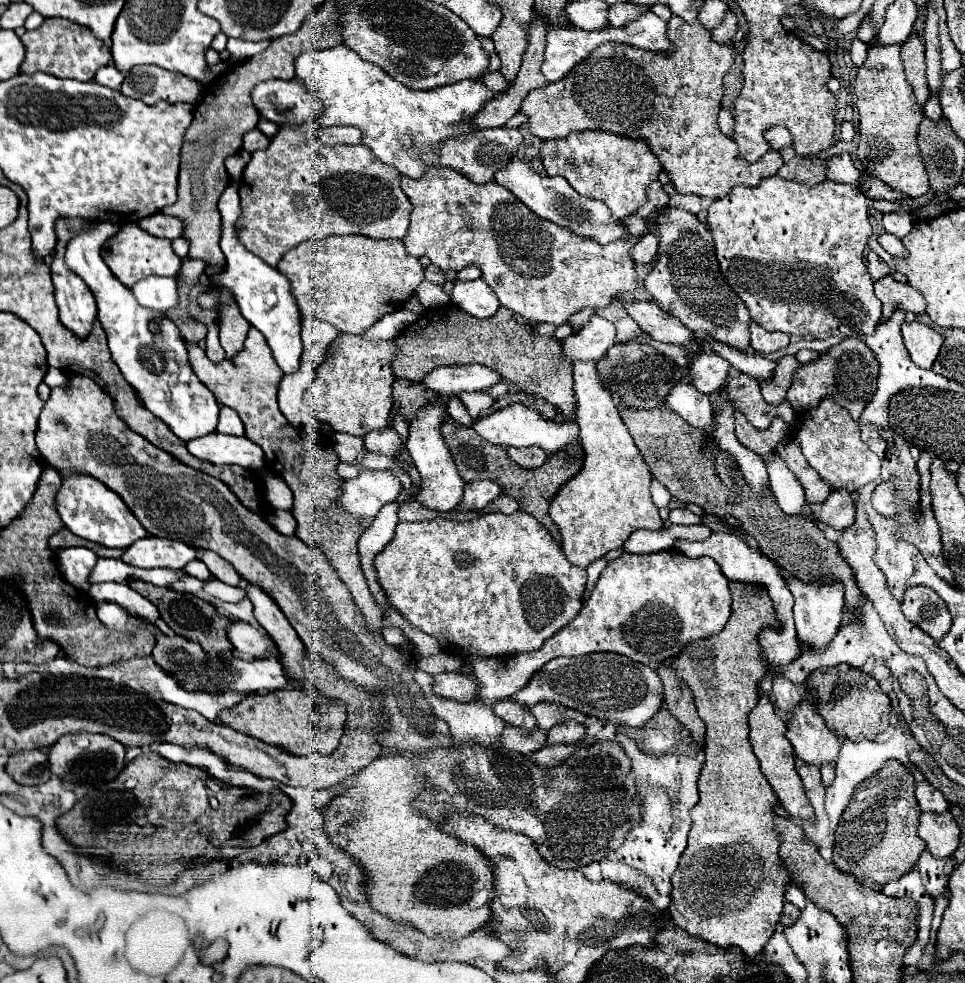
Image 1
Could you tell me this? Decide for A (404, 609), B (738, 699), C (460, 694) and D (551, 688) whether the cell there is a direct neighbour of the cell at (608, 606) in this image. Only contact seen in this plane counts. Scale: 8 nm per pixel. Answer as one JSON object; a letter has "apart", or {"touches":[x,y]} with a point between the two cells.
{"A":{"touches":[535,649]},"B":{"touches":[713,633]},"C":{"touches":[477,685]},"D":{"touches":[578,656]}}

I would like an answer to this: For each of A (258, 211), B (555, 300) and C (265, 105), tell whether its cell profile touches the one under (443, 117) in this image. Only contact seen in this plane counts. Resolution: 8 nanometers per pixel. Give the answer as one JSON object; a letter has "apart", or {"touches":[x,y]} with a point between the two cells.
{"A":{"touches":[380,159]},"B":{"touches":[423,173]},"C":{"touches":[313,94]}}

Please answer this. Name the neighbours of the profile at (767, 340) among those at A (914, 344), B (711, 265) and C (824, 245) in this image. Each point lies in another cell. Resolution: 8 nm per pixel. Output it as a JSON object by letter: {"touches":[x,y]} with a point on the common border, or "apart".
{"A":"apart","B":{"touches":[749,332]},"C":{"touches":[767,329]}}

